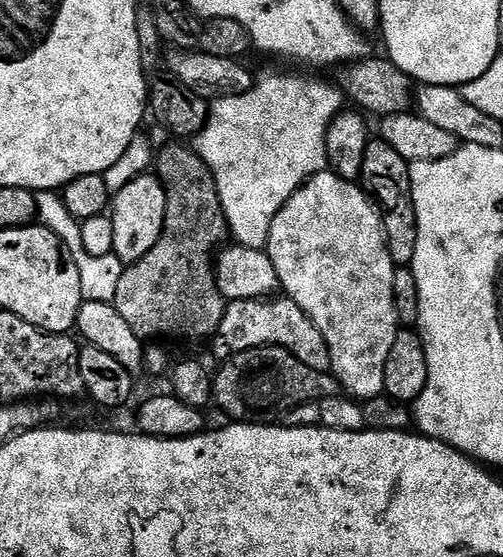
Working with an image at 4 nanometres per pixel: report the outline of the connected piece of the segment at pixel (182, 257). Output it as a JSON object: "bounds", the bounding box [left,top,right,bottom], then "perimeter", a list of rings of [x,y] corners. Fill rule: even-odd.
{"bounds":[114,147,229,341],"perimeter":[[[163,147],[158,148],[157,154],[153,159],[153,171],[158,175],[161,185],[165,189],[165,225],[161,229],[161,237],[157,241],[157,245],[153,245],[153,249],[149,249],[149,253],[145,253],[145,257],[141,261],[124,266],[123,276],[117,284],[116,297],[114,299],[117,313],[121,313],[121,317],[125,317],[125,322],[129,324],[129,329],[133,329],[133,333],[137,333],[139,338],[144,341],[163,341],[166,335],[176,335],[179,339],[207,339],[210,340],[218,331],[221,325],[221,317],[225,313],[228,300],[223,298],[221,289],[215,281],[215,265],[217,252],[228,242],[229,228],[227,226],[227,218],[223,212],[221,205],[221,197],[217,193],[217,185],[213,173],[209,169],[209,165],[205,165],[205,161],[199,155],[199,152],[187,147]]]}

